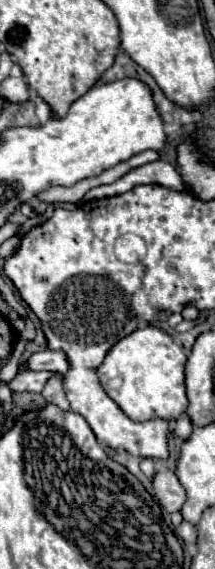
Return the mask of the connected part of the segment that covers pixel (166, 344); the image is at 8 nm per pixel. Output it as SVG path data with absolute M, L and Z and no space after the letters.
M141 325L127 337L119 339L97 367L99 381L105 393L127 413L133 421L149 419L177 419L187 411L185 395L185 361L187 355L171 335L153 325Z

